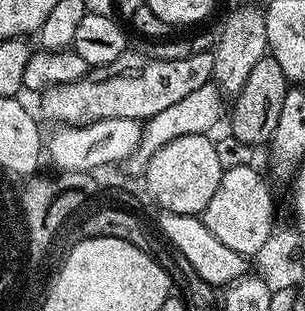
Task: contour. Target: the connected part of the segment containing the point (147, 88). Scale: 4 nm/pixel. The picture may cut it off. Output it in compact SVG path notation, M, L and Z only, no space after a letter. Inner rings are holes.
M126 50L115 62L111 62L102 68L94 68L85 73L83 78L66 84L56 84L54 88L45 89L40 97L41 108L49 120L55 120L58 125L63 124L89 124L99 122L105 118L129 118L142 122L149 120L161 110L167 109L175 102L180 102L187 94L210 83L213 80L213 54L212 51L191 54L191 58L175 58L164 60L163 58L151 58L144 51Z

